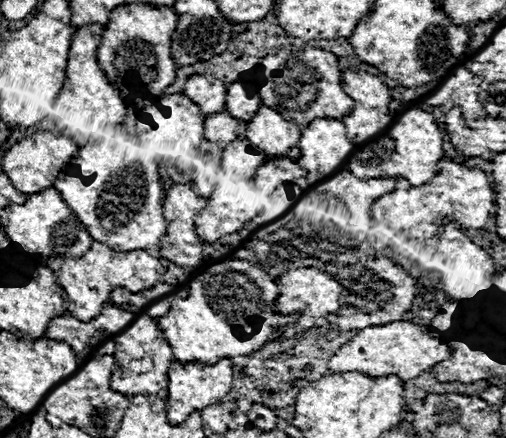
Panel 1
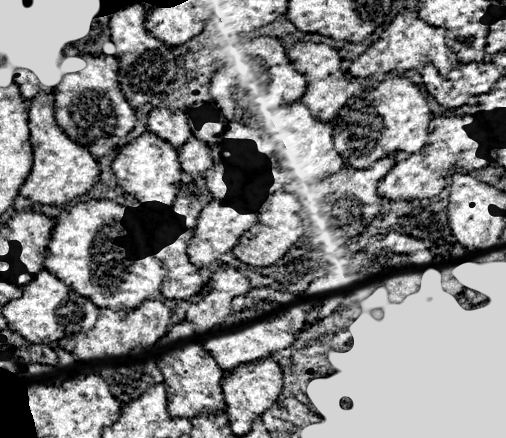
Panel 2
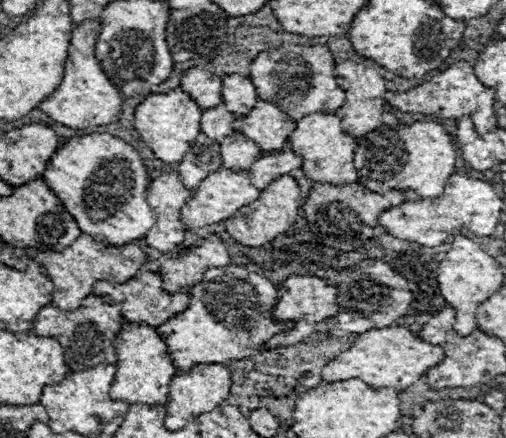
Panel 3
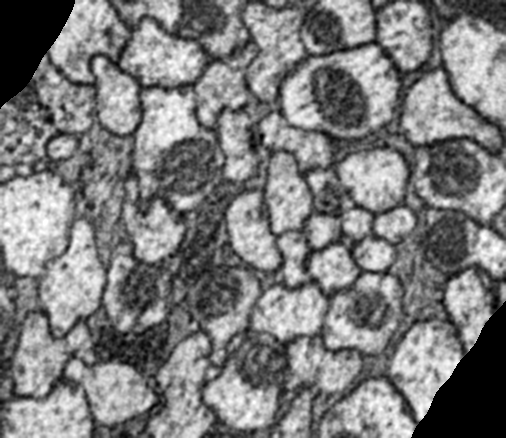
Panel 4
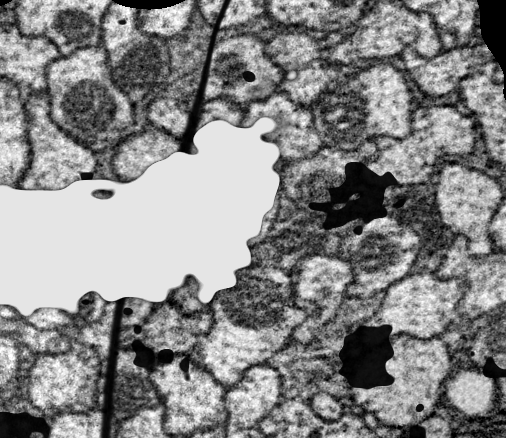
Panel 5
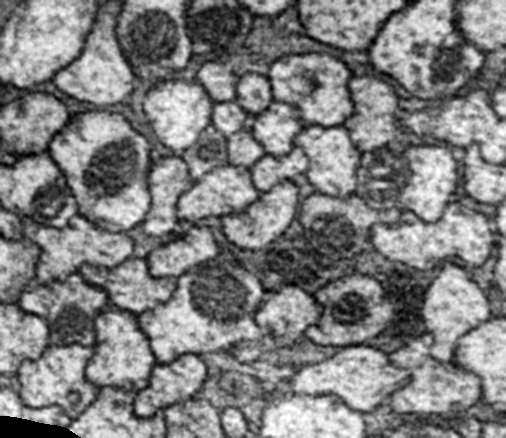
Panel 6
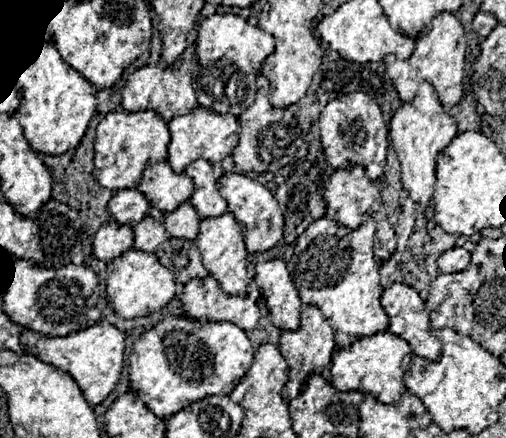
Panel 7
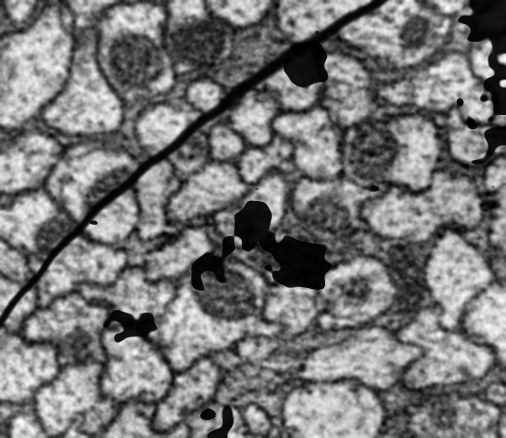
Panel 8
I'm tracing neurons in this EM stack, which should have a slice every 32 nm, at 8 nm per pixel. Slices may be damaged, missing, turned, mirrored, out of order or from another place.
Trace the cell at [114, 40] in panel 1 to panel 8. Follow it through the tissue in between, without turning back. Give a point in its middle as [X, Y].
[131, 37]

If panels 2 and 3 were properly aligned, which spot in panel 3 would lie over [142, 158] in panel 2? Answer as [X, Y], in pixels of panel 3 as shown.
[167, 110]

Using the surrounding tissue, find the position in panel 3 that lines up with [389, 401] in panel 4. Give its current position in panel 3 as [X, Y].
[366, 22]

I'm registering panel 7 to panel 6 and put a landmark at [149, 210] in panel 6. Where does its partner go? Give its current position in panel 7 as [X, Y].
[233, 321]

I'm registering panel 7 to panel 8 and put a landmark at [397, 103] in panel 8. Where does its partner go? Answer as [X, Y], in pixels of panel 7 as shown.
[183, 47]

